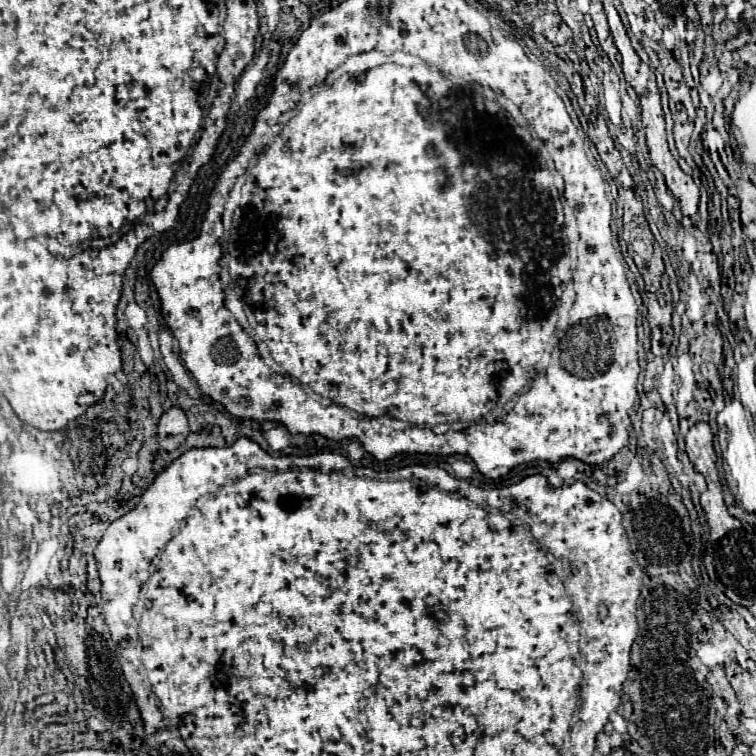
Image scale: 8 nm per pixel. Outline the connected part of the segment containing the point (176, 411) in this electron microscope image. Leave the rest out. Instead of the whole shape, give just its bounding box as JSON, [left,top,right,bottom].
[158,407,190,451]

